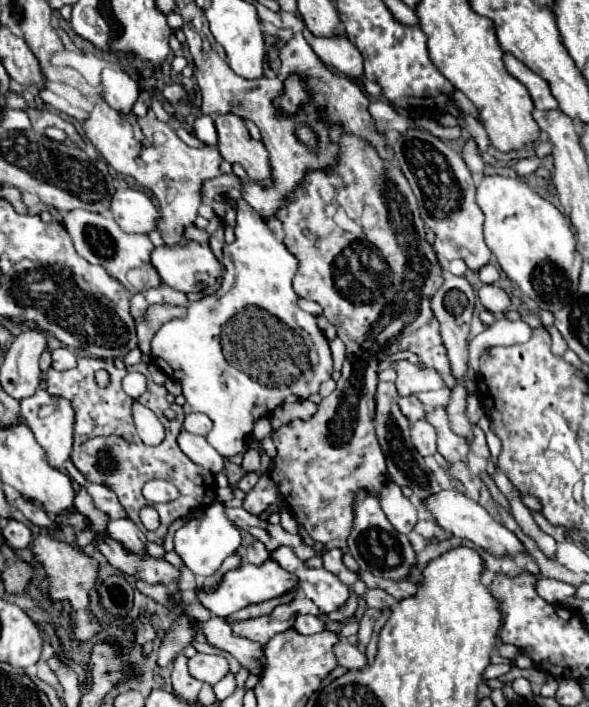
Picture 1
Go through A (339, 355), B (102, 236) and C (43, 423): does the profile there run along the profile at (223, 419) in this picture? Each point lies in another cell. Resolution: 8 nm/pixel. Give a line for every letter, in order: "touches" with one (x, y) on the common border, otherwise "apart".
A: touches (331, 356)
B: touches (145, 289)
C: apart

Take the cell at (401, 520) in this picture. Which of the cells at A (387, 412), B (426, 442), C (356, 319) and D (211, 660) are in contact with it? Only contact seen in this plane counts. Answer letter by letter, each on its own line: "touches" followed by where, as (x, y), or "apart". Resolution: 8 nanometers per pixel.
A: touches (394, 482)
B: apart
C: touches (382, 486)
D: apart

